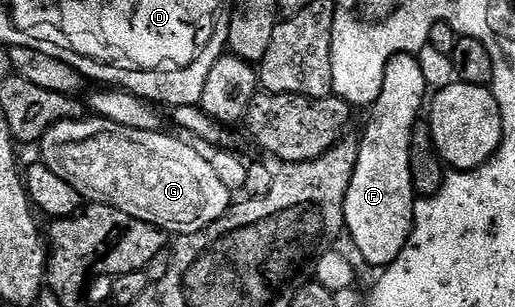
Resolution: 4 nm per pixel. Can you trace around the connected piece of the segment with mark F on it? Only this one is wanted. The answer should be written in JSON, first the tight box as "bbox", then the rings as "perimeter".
{"bbox":[344,53,427,271],"perimeter":[[[396,53],[385,68],[379,99],[368,110],[369,122],[357,146],[355,175],[345,196],[344,232],[347,237],[349,233],[358,255],[377,271],[399,259],[413,230],[413,129],[426,105],[427,86],[416,56]]]}

